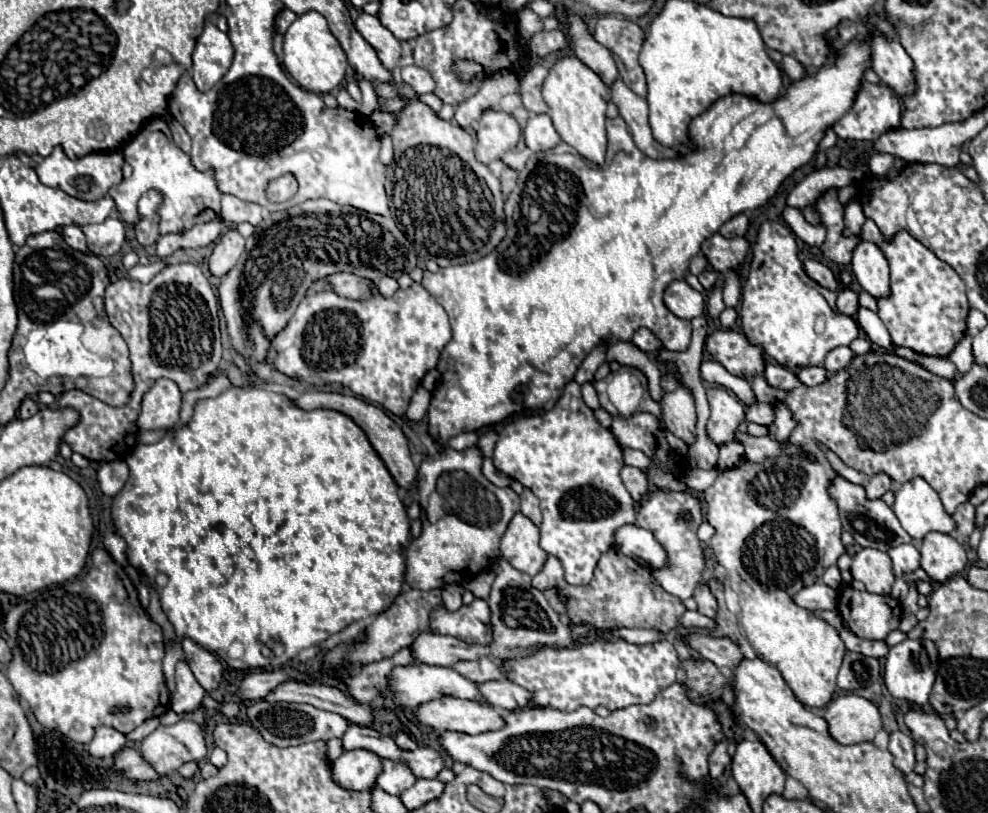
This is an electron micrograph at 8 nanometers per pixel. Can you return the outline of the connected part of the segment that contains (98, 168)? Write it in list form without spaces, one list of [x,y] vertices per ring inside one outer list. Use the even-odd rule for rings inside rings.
[[[55,146],[53,152],[35,166],[35,170],[37,170],[39,180],[45,186],[59,188],[59,190],[67,192],[69,196],[75,196],[81,200],[99,200],[109,192],[111,186],[115,186],[117,182],[123,180],[121,166],[123,166],[121,152],[93,152],[79,160],[71,160],[71,158],[67,158],[67,154],[63,152],[61,146]]]

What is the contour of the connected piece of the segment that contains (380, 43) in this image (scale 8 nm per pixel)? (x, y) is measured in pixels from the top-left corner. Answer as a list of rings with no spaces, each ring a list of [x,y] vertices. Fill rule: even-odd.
[[[361,12],[357,16],[355,26],[361,32],[361,36],[375,48],[375,52],[377,52],[379,60],[383,62],[383,66],[387,70],[393,70],[395,64],[401,58],[399,40],[379,22],[377,16],[371,16],[371,14],[365,14],[365,12]]]

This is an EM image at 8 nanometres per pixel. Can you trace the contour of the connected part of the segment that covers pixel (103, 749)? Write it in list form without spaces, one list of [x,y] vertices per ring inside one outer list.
[[[99,726],[89,744],[89,752],[95,758],[109,758],[115,756],[123,746],[125,746],[125,736],[121,732],[109,726]]]

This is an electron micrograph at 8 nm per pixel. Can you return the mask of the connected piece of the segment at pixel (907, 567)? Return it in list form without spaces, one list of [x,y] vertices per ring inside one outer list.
[[[901,544],[901,546],[895,546],[893,550],[887,552],[889,558],[893,560],[893,572],[897,576],[903,576],[903,574],[911,574],[919,568],[919,560],[921,560],[921,554],[917,550],[915,544]]]

